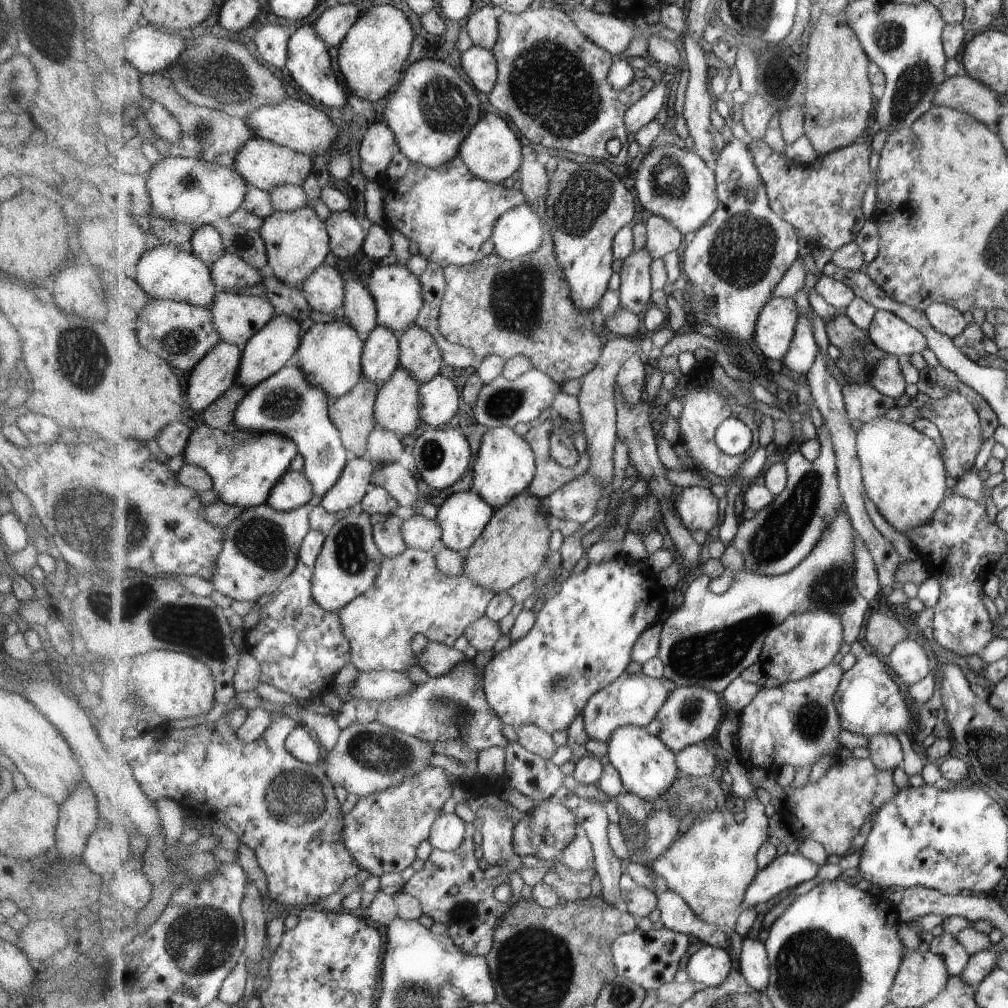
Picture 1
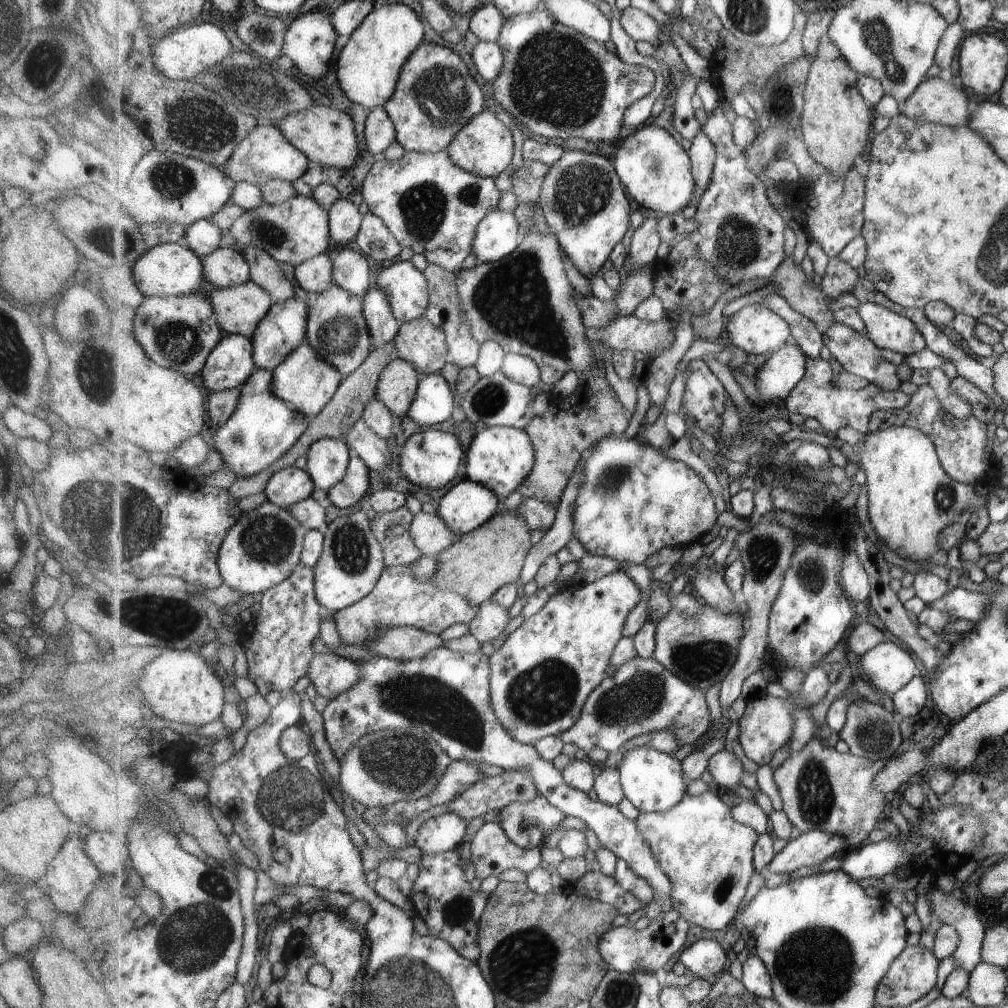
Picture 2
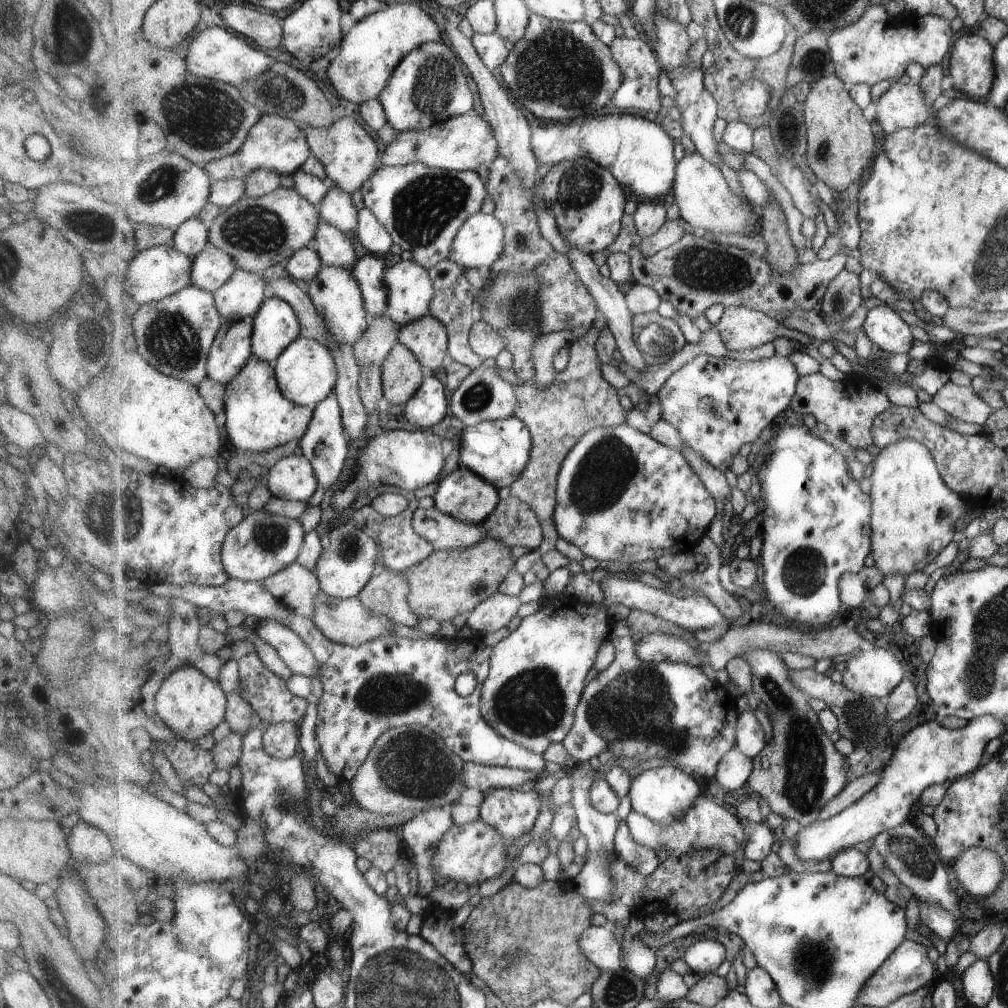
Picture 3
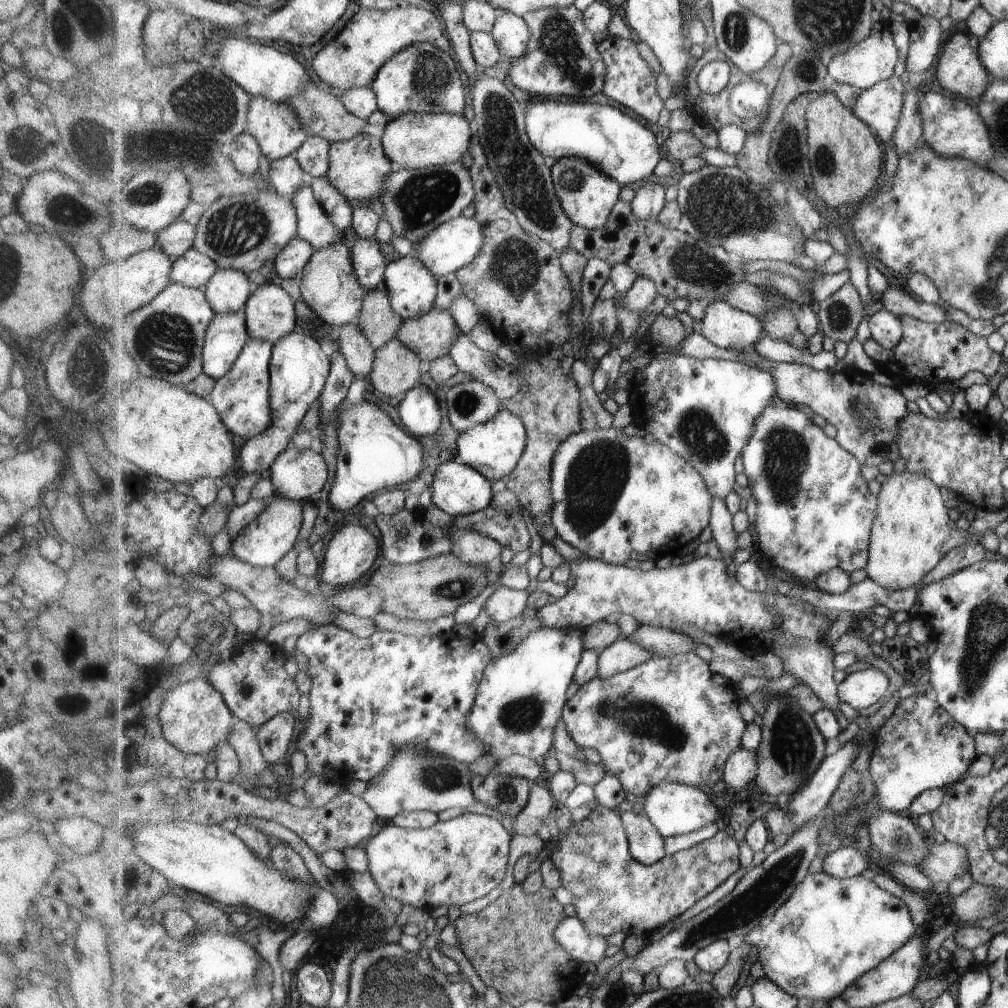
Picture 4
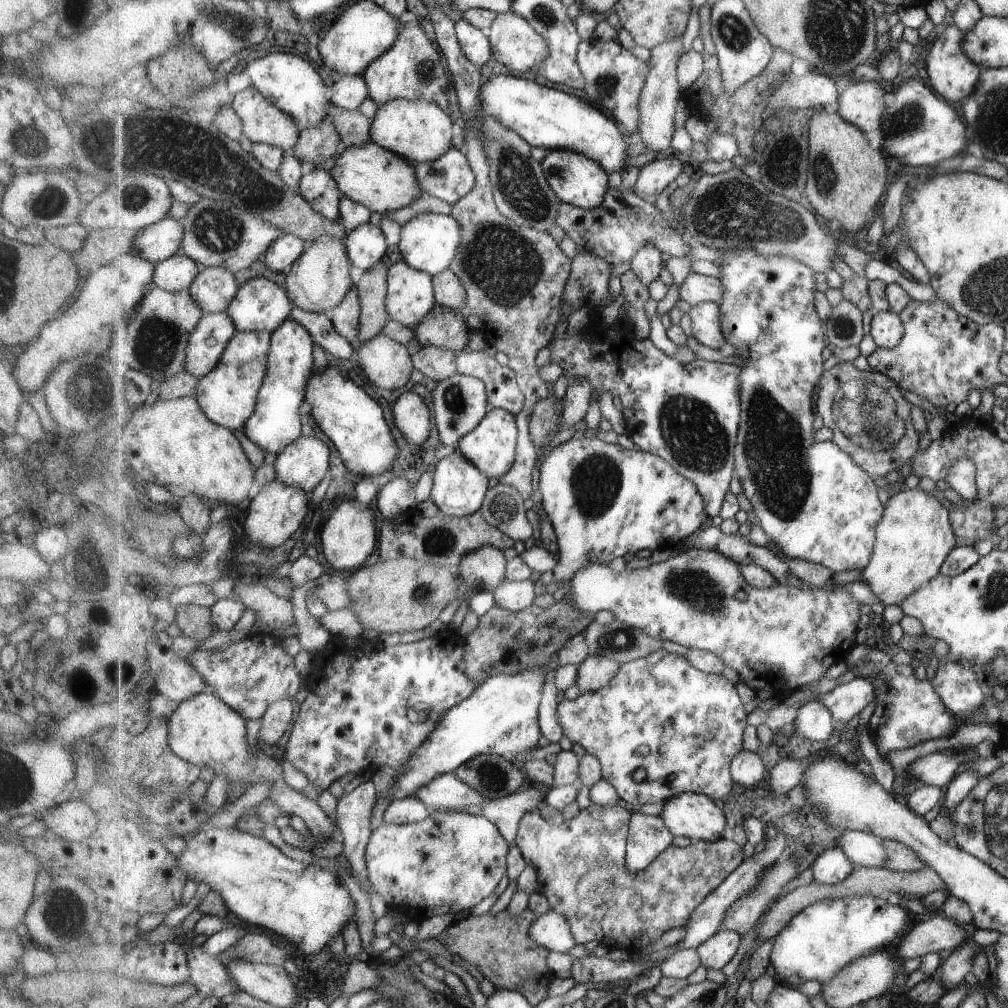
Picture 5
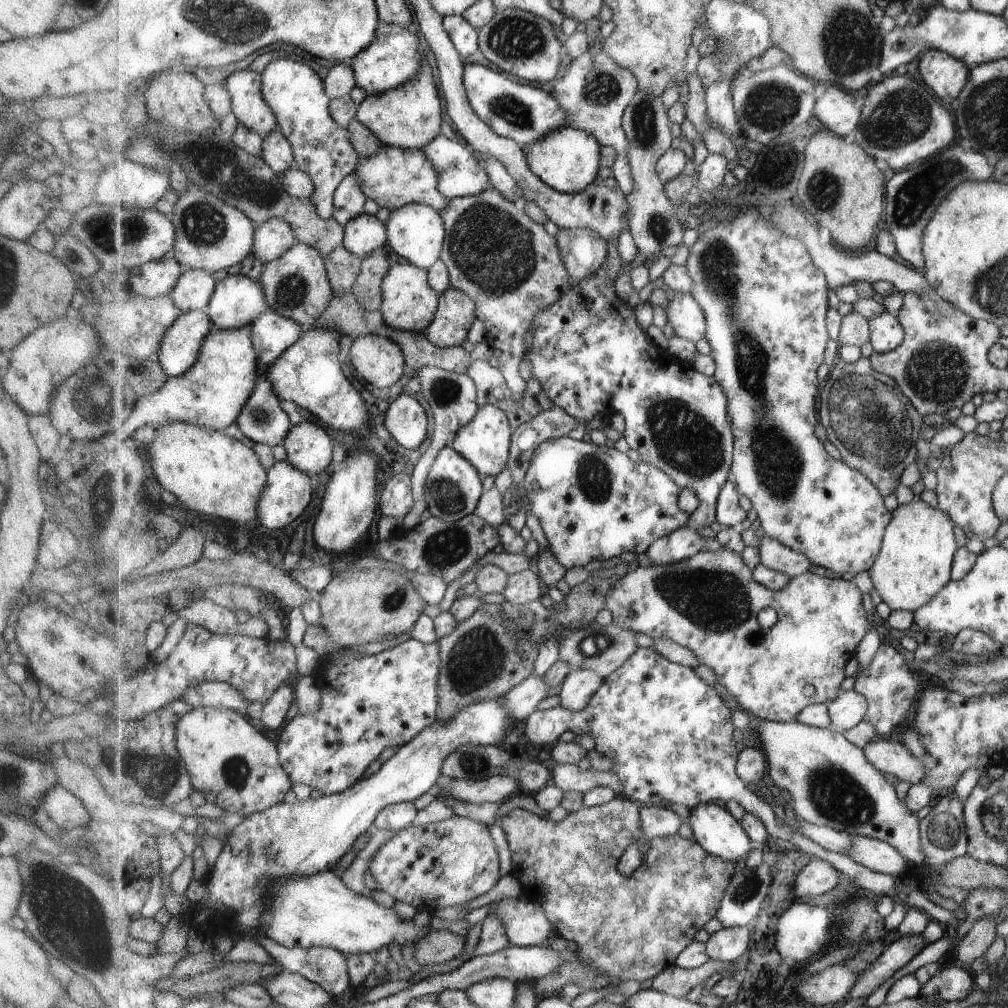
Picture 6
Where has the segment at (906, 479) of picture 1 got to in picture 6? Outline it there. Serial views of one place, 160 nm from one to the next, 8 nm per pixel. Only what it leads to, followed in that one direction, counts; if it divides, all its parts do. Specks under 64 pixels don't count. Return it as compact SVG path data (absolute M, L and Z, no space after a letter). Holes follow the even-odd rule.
M915 497L909 504L898 505L892 513L882 552L868 573L875 590L891 610L915 613L951 582L955 552L960 547L954 522L939 507L933 508Z

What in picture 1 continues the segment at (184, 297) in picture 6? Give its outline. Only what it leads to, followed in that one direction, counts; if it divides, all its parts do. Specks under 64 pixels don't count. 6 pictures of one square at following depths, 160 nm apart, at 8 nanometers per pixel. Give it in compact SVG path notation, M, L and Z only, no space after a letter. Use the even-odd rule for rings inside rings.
M229 291L219 292L210 309L222 340L238 344L243 351L251 337L276 315L274 304L267 297Z

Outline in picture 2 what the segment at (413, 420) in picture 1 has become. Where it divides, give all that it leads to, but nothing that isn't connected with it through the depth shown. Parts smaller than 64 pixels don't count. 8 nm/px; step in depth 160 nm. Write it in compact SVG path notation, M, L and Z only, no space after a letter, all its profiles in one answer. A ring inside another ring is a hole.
M401 356L393 359L382 372L377 393L397 420L410 411L422 377L415 364Z

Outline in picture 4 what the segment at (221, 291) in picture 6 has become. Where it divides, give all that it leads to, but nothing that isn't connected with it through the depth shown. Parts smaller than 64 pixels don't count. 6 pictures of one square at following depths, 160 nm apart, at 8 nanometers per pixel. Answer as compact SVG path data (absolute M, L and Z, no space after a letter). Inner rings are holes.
M264 283L244 309L250 338L267 344L279 343L298 330L296 302L283 288Z

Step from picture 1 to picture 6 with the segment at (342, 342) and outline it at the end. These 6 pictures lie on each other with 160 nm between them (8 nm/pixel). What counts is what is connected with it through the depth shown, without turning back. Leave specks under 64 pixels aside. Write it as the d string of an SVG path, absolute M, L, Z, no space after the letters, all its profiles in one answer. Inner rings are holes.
M299 243L285 256L265 263L263 273L258 278L265 286L267 300L275 313L287 316L303 326L316 325L317 320L322 318L331 304L333 288L327 269L327 260L319 248Z

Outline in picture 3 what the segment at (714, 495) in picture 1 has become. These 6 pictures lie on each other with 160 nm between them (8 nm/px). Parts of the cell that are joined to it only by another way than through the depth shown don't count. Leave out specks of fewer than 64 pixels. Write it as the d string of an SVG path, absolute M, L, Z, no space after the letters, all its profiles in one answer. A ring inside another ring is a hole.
M626 424L591 430L591 432L587 432L579 440L577 446L569 452L569 456L563 462L557 482L557 503L554 520L561 538L577 546L584 557L592 557L599 562L605 560L607 564L609 562L621 562L632 565L643 561L655 562L659 558L663 558L663 556L669 554L692 553L693 548L707 536L713 518L719 514L717 502L713 500L711 492L703 485L700 475L679 450L663 445L661 442L653 440L649 434L643 434L643 432L639 432L639 430L635 430L635 428L631 428L631 426L627 426Z

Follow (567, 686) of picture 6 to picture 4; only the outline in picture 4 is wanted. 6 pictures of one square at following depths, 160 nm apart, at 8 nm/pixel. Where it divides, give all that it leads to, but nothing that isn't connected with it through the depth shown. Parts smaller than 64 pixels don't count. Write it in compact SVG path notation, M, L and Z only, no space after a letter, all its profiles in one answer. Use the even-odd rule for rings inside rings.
M619 639L617 642L608 646L599 658L598 676L615 676L636 668L645 662L649 662L657 652L651 652L643 648L643 644L631 642L628 639Z

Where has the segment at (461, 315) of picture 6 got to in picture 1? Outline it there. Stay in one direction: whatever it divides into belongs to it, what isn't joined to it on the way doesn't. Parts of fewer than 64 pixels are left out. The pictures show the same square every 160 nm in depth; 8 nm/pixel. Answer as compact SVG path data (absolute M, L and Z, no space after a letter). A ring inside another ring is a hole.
M415 324L401 333L400 366L412 372L415 378L420 380L422 384L433 380L441 372L441 366L444 364L442 348L431 331Z

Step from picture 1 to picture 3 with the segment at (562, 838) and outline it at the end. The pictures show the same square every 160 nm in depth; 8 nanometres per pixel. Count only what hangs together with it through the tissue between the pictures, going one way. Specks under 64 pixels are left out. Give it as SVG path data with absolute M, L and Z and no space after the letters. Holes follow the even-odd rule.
M493 789L493 792L489 792L484 799L480 799L478 807L480 819L487 822L487 824L491 824L491 826L495 826L503 834L503 838L508 843L511 843L513 838L517 838L517 836L522 834L529 834L533 824L537 822L539 812L541 812L541 796L534 789Z

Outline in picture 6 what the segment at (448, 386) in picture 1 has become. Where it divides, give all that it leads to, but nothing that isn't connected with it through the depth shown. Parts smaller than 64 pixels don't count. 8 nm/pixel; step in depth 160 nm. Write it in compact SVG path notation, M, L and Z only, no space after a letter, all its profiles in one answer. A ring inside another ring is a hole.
M409 394L399 395L387 409L385 424L395 440L407 449L417 449L427 440L427 412L419 400Z

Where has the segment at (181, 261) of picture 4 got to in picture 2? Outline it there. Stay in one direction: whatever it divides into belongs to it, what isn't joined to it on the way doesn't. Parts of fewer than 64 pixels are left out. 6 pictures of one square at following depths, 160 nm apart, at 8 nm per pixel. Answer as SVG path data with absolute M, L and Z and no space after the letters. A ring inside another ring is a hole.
M222 246L203 258L210 288L236 287L250 279L250 264L241 250Z

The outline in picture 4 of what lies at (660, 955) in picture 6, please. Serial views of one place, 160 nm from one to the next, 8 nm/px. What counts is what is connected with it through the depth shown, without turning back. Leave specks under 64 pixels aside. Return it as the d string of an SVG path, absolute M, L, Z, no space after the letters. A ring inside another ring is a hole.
M595 808L585 820L574 824L565 836L561 836L558 842L550 847L551 861L560 871L558 883L574 895L570 912L583 920L589 934L599 934L608 939L615 932L625 932L627 936L644 936L649 940L651 932L665 926L669 920L685 914L691 906L695 906L699 900L717 890L731 874L735 874L741 868L739 844L724 827L721 827L719 834L714 838L698 846L665 856L653 866L641 864L631 855L621 814L619 809Z

